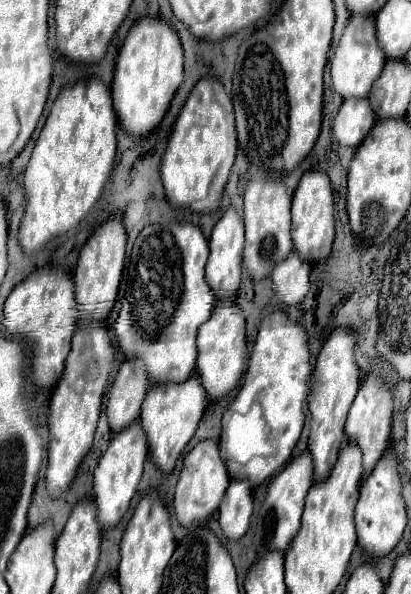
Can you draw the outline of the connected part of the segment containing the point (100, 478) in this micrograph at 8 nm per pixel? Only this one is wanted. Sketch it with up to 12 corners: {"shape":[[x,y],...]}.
{"shape":[[141,423],[115,433],[95,475],[97,519],[127,513],[147,459]]}

